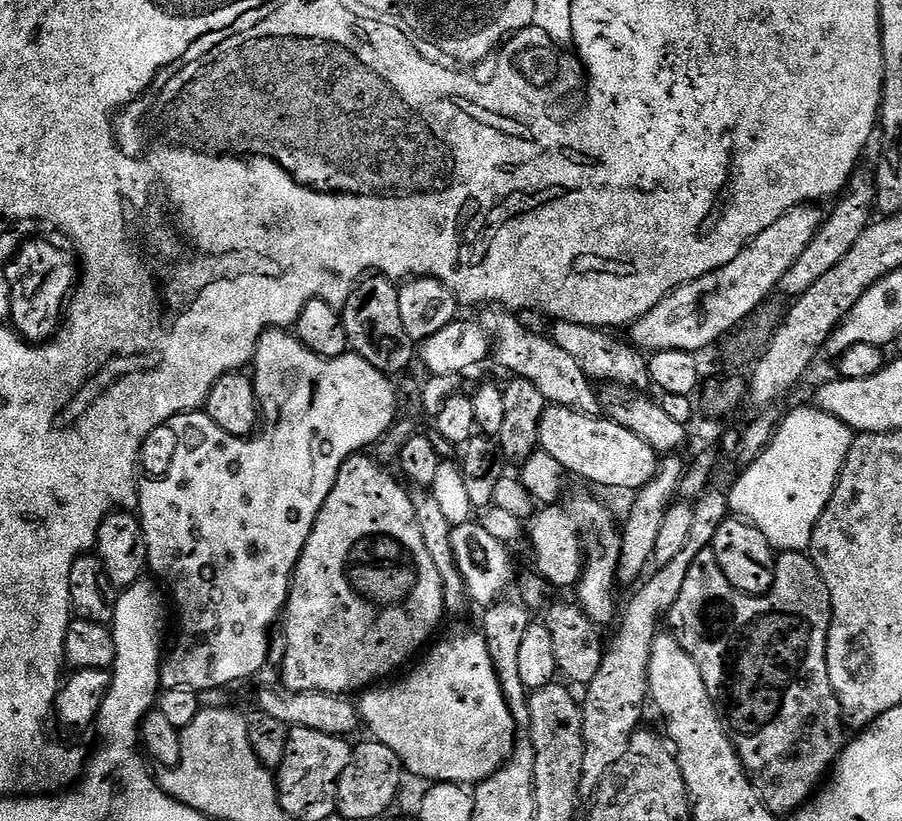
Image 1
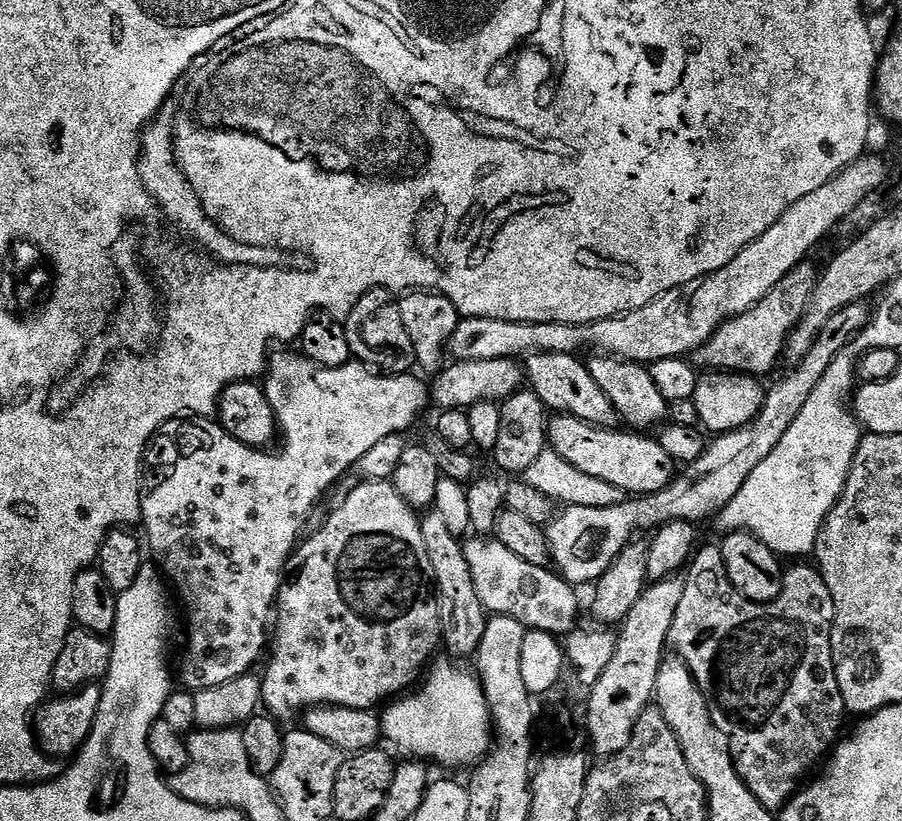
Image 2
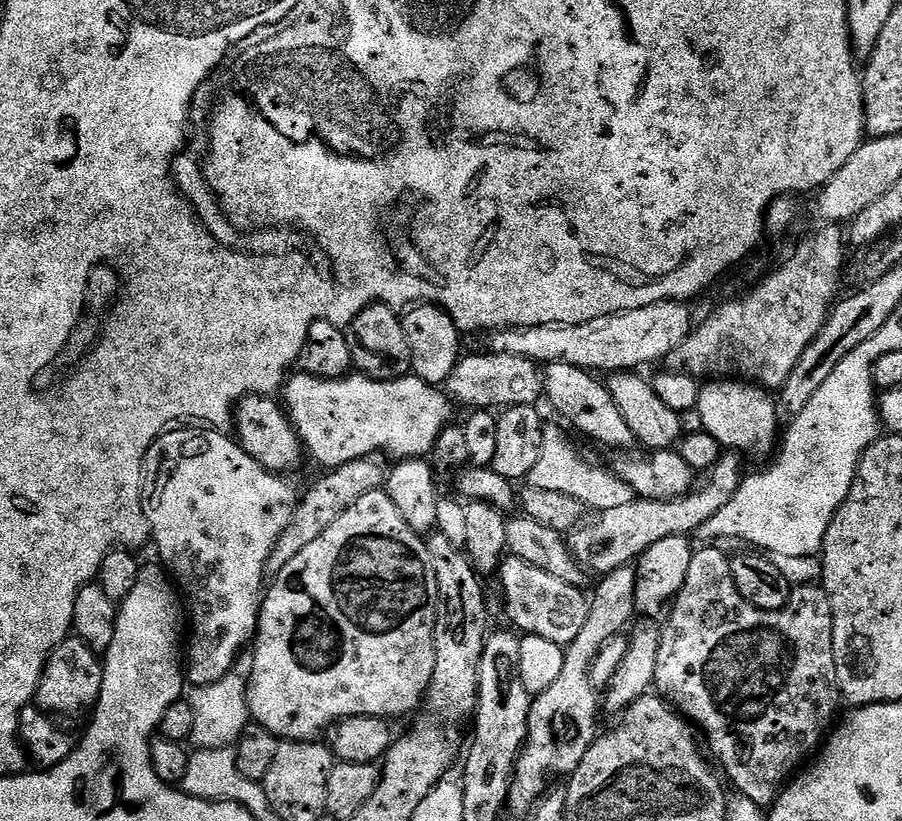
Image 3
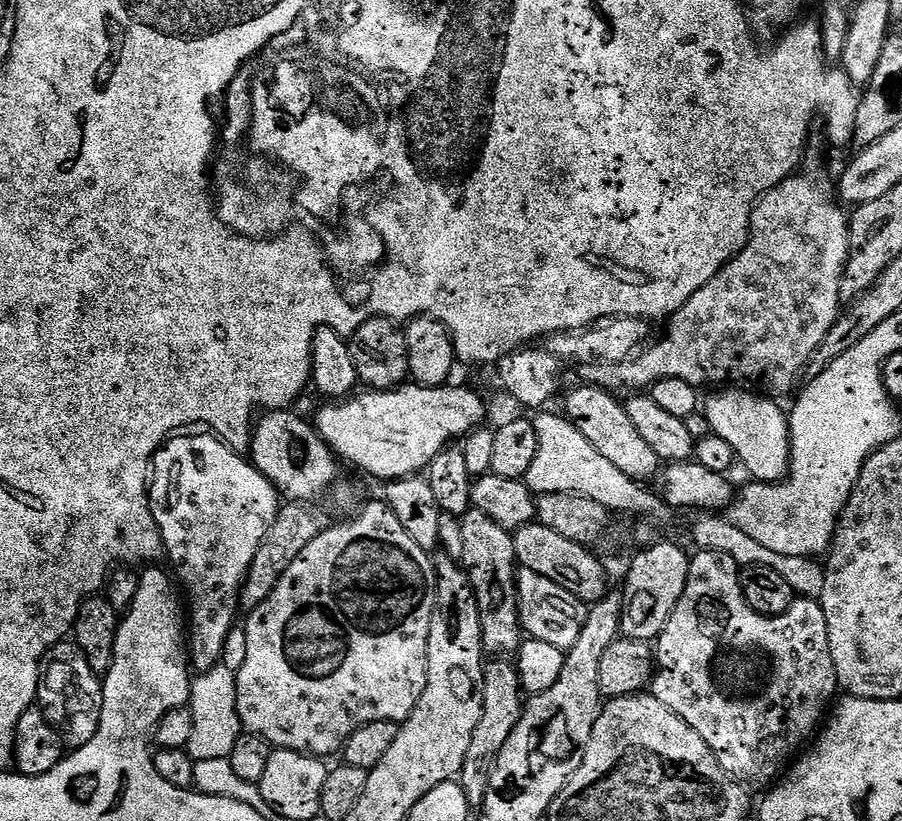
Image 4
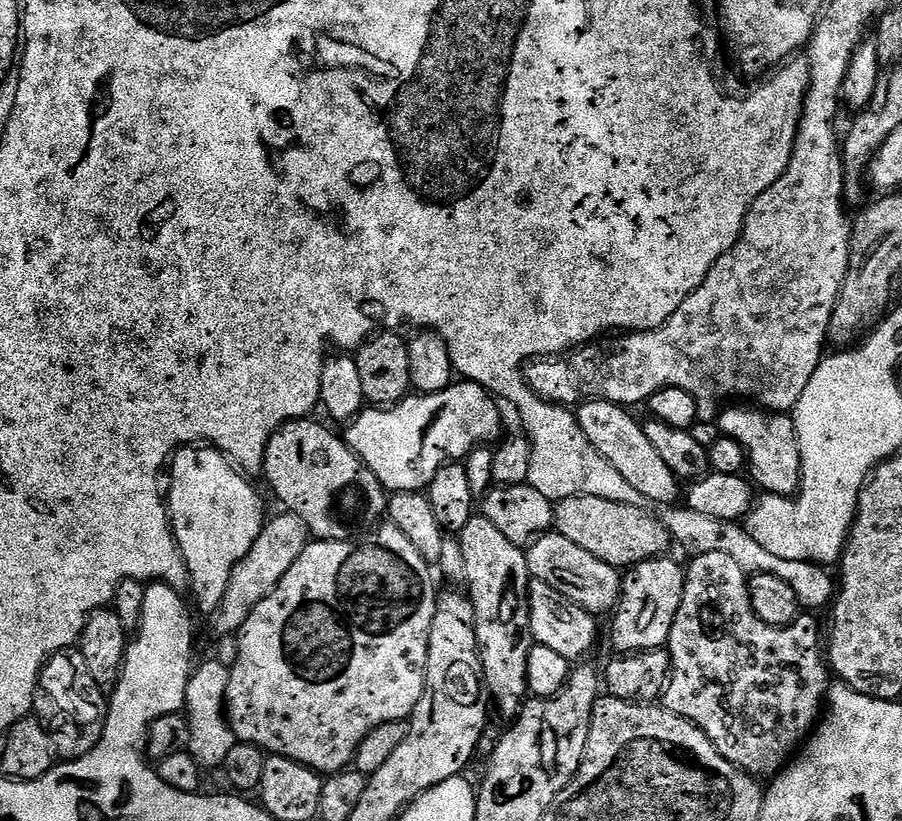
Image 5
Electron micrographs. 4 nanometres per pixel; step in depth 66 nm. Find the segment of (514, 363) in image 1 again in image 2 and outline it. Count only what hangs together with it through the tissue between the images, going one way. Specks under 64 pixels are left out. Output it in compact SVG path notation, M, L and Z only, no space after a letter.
M538 352L527 357L523 369L527 387L541 400L545 409L597 426L612 426L617 423L618 417L610 398L606 398L606 394L602 394L602 389L598 387L598 382L590 378L588 365L579 355Z

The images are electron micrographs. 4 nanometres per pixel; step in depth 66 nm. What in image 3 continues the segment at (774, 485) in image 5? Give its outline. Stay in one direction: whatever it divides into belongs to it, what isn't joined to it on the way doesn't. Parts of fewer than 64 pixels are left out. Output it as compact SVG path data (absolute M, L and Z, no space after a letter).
M714 380L701 387L695 408L702 414L704 431L718 441L721 449L735 450L745 457L773 455L778 444L782 417L769 389L760 388L757 384L746 384L742 380Z

